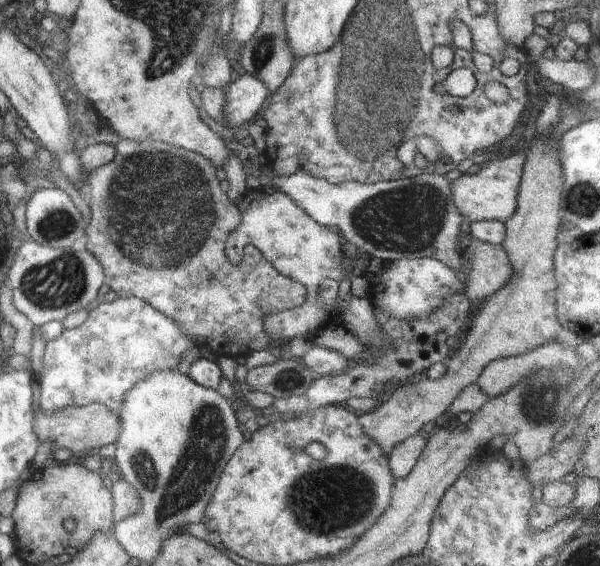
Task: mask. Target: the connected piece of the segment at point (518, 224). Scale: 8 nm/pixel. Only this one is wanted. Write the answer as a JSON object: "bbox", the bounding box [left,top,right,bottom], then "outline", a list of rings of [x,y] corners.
{"bbox":[359,105,584,455],"outline":[[[566,105],[561,109],[561,121],[556,132],[555,139],[547,142],[533,137],[531,144],[528,145],[527,158],[524,162],[523,174],[519,192],[517,195],[517,208],[510,219],[505,221],[506,237],[502,247],[506,250],[508,259],[512,266],[510,279],[499,290],[496,290],[485,301],[479,318],[474,326],[469,329],[462,346],[446,363],[446,373],[437,380],[430,380],[425,375],[422,379],[415,378],[412,382],[397,386],[389,396],[387,402],[382,402],[374,411],[359,415],[359,422],[362,429],[373,440],[376,440],[388,455],[389,451],[407,437],[413,436],[416,431],[423,427],[425,423],[437,423],[444,419],[445,411],[464,387],[470,383],[475,383],[482,370],[494,360],[524,355],[526,352],[538,349],[549,342],[560,342],[561,344],[571,344],[577,346],[583,339],[578,334],[571,332],[568,328],[560,325],[555,316],[554,292],[557,286],[553,273],[554,254],[557,248],[556,235],[562,228],[562,215],[560,213],[560,190],[563,180],[557,153],[559,152],[559,139],[561,133],[576,127],[578,123],[584,121],[584,117],[579,110]]]}

